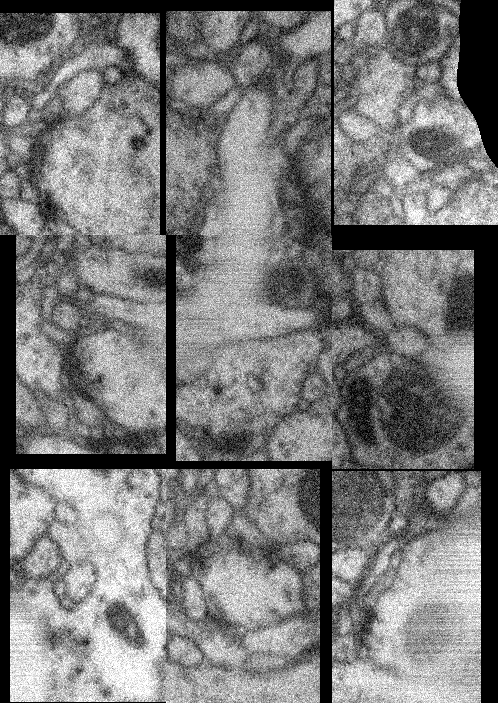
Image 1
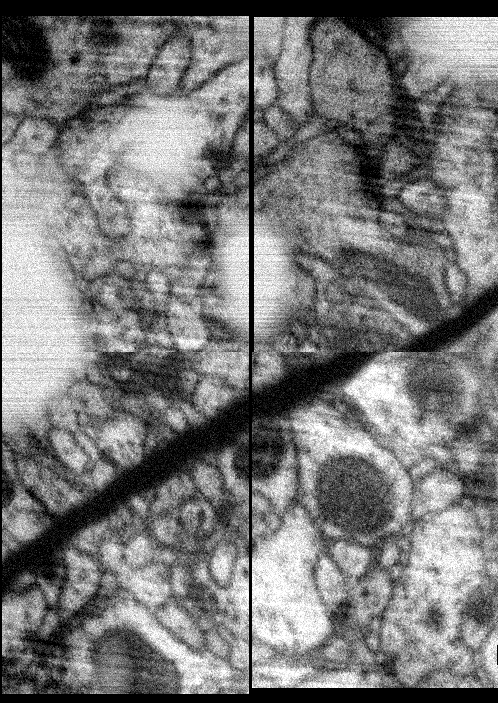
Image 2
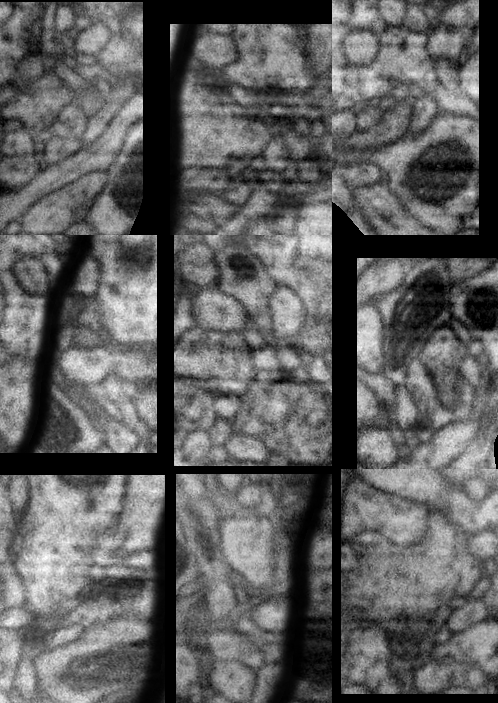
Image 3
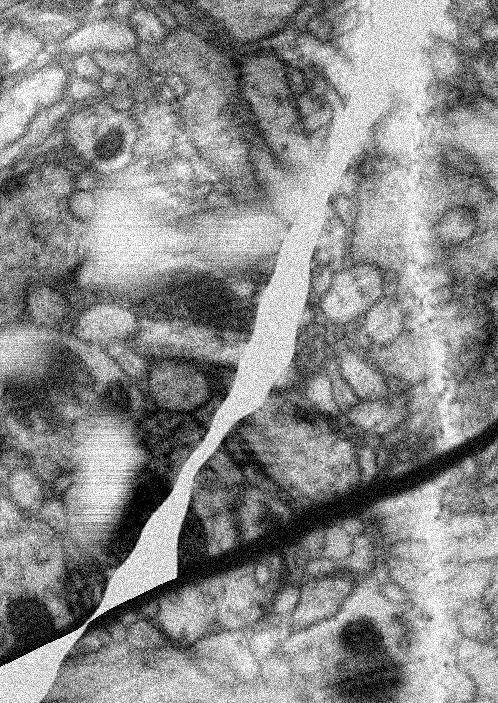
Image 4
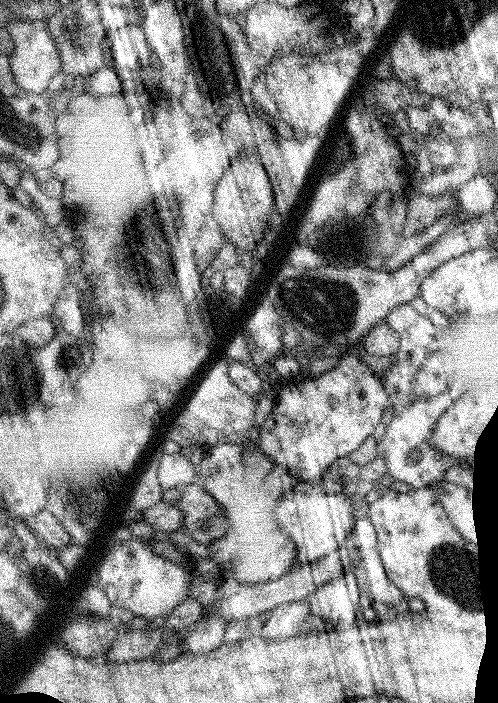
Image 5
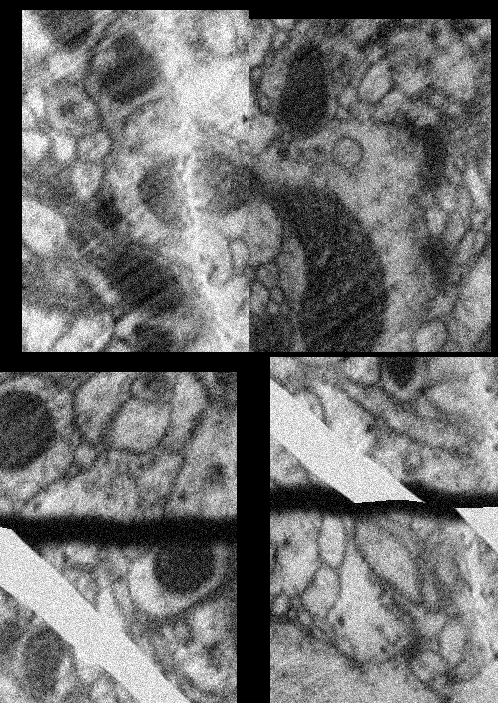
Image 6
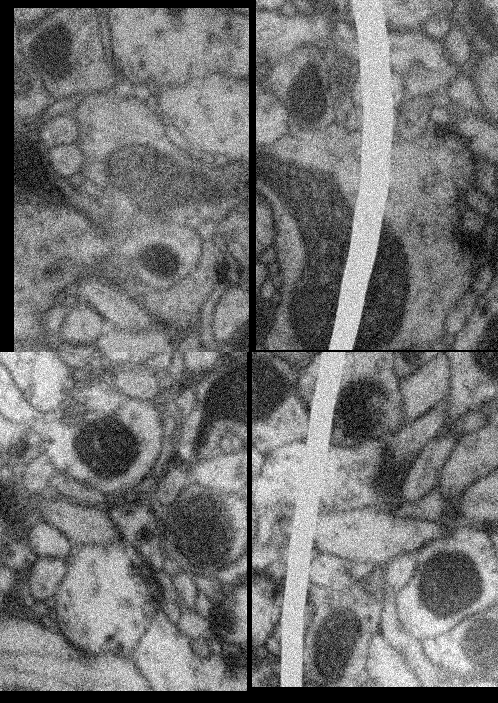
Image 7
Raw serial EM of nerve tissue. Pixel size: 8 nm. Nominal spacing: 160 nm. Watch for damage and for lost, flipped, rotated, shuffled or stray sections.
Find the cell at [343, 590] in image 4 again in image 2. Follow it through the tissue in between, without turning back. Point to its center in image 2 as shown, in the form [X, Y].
[172, 616]

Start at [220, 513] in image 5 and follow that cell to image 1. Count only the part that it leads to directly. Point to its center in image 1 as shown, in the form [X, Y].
[194, 517]

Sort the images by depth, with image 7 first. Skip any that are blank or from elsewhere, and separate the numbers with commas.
7, 6, 5, 1, 4, 2, 3

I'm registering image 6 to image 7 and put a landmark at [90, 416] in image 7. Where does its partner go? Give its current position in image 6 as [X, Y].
[404, 472]

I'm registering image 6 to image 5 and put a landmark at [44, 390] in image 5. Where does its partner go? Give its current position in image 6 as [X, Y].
[179, 435]

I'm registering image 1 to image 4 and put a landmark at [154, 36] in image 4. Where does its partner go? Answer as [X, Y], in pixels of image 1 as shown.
[377, 27]

